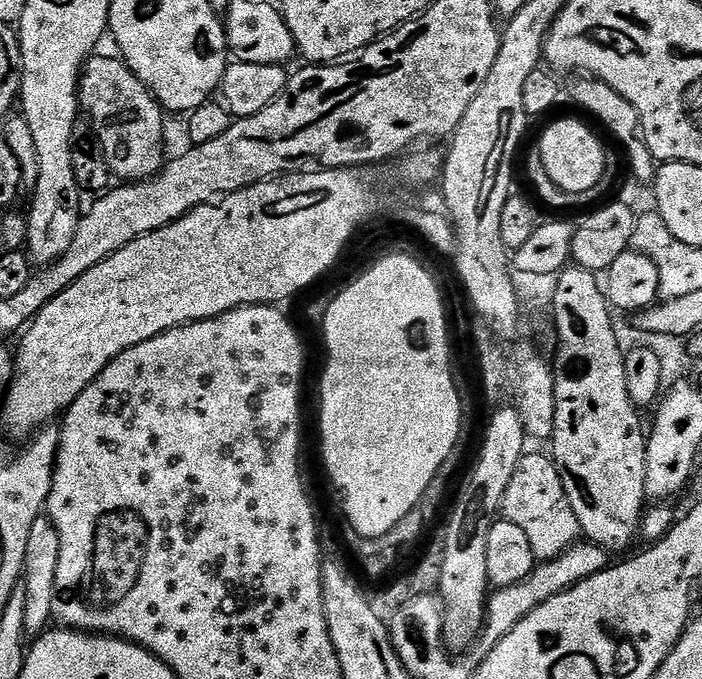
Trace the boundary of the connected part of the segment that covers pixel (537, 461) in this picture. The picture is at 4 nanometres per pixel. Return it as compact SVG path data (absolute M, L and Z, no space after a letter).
M525 454L518 462L514 478L510 478L510 486L506 486L504 491L502 516L503 519L514 522L514 526L526 530L526 539L530 541L536 559L540 562L561 556L582 536L580 523L574 514L574 506L570 506L570 498L566 498L562 478L551 455L548 454L544 456Z

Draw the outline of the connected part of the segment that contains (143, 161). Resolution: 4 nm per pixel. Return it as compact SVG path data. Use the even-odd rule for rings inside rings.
M96 54L84 65L80 74L80 106L86 113L92 125L102 150L106 154L108 171L117 181L131 182L145 180L148 176L155 176L166 163L164 156L164 116L165 109L160 107L151 90L132 73L123 59Z

